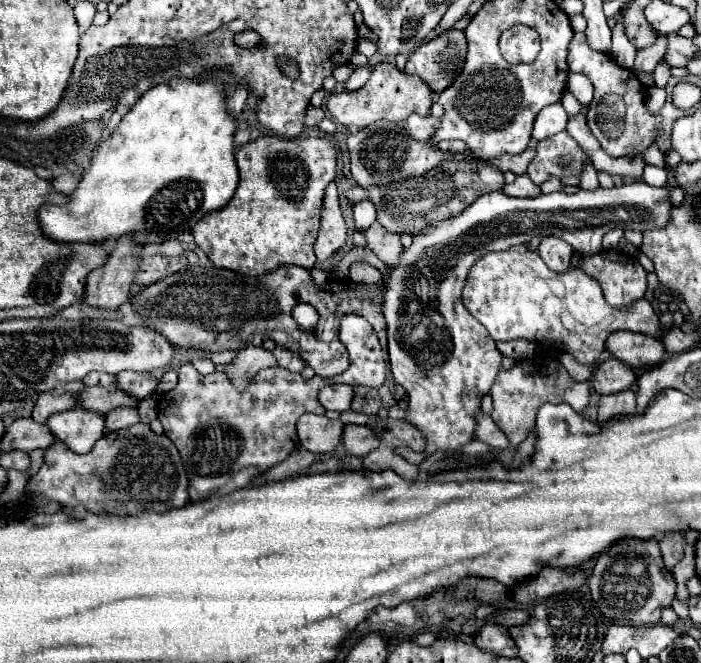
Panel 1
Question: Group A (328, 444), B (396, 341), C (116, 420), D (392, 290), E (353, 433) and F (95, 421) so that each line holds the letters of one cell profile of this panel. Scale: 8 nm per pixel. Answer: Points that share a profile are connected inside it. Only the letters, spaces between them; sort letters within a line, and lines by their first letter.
A
B D
C
E
F

